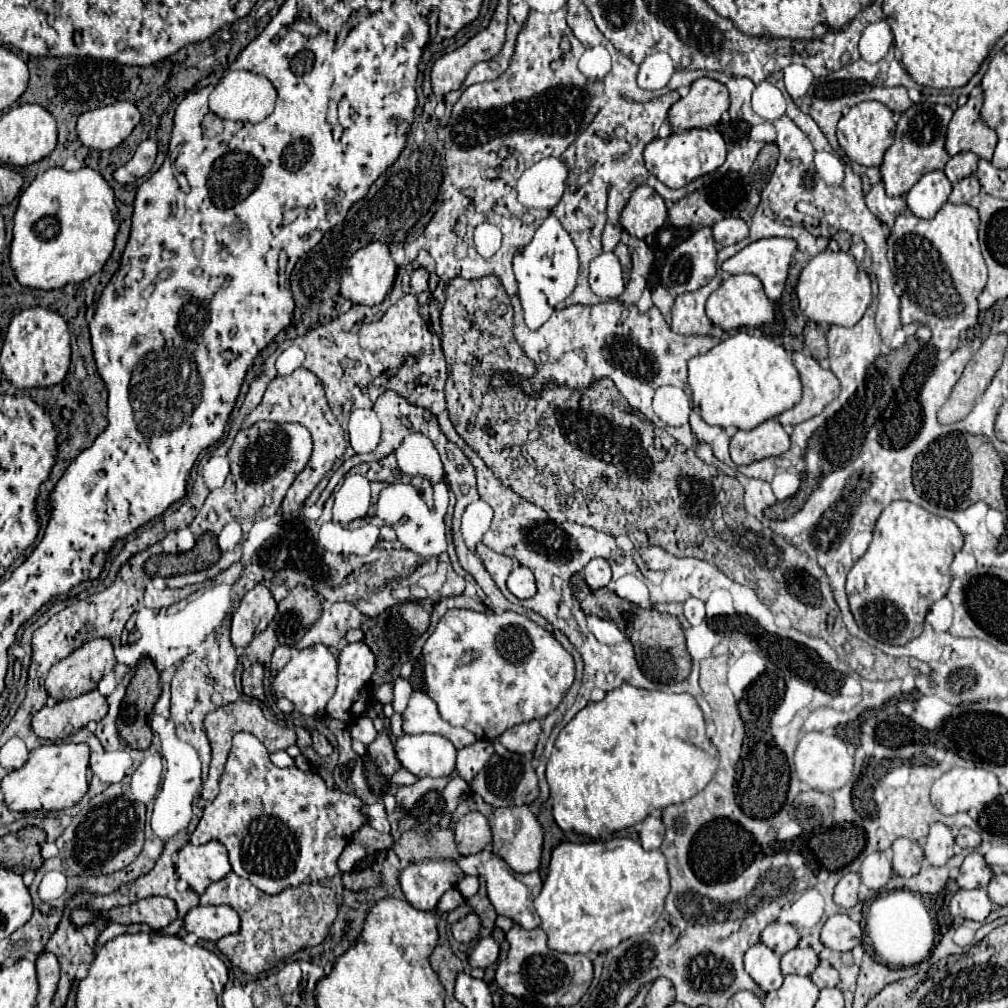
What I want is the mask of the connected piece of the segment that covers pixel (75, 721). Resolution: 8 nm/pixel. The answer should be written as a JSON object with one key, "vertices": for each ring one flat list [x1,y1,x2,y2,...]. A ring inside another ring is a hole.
{"vertices":[[94,689,86,695,58,701,54,707,42,707,32,717,32,729,38,737,60,741,86,727,90,721,100,721,106,713,106,697]]}

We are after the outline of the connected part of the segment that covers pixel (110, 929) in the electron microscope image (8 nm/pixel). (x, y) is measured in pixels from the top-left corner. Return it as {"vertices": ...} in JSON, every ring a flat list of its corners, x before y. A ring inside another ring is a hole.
{"vertices":[[110,923,110,925,104,927,104,931,98,935,94,951,98,951,98,947,102,947,108,939,112,939,112,937,116,937,116,935,120,935,120,933,124,933,124,931,154,931,154,929,150,929,150,927,146,927,146,925,120,925,120,923]]}

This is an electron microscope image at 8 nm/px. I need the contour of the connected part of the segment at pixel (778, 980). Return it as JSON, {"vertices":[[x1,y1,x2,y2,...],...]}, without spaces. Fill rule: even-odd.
{"vertices":[[756,943,746,951,744,967,766,993,780,989,784,981,784,975,780,971,780,957,764,943]]}

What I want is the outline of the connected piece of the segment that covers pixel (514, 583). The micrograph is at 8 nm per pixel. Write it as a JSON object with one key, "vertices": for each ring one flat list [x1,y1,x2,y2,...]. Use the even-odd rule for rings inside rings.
{"vertices":[[518,565,518,567,512,569,506,585,508,585,508,591,510,591,514,597,518,597,520,601,530,599,530,597,536,595,534,575,532,575,532,571,530,571,528,567,524,567,524,565]]}

